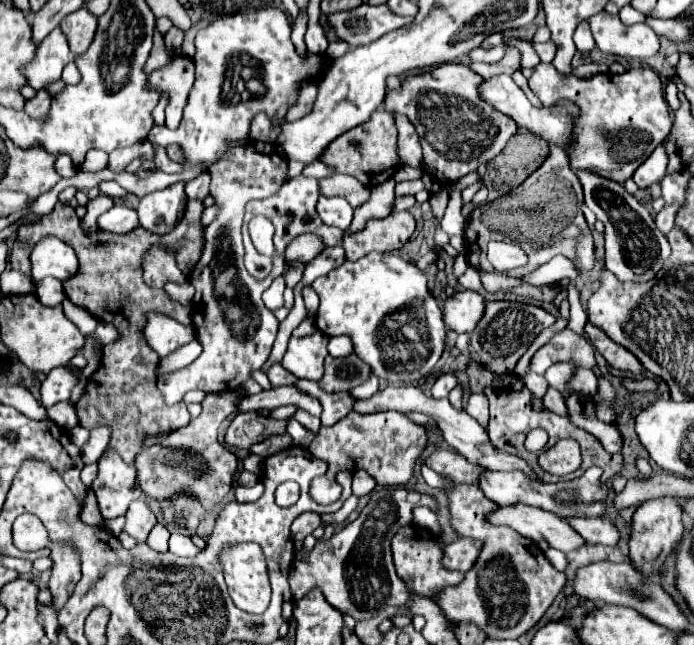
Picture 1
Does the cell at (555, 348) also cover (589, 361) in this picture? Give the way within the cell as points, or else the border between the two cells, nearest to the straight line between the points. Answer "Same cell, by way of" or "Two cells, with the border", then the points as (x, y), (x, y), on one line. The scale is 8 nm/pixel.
Same cell, by way of (572, 350)

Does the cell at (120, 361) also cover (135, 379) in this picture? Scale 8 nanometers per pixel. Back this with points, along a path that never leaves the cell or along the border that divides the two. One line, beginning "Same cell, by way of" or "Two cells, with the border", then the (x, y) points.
Same cell, by way of (132, 367)

